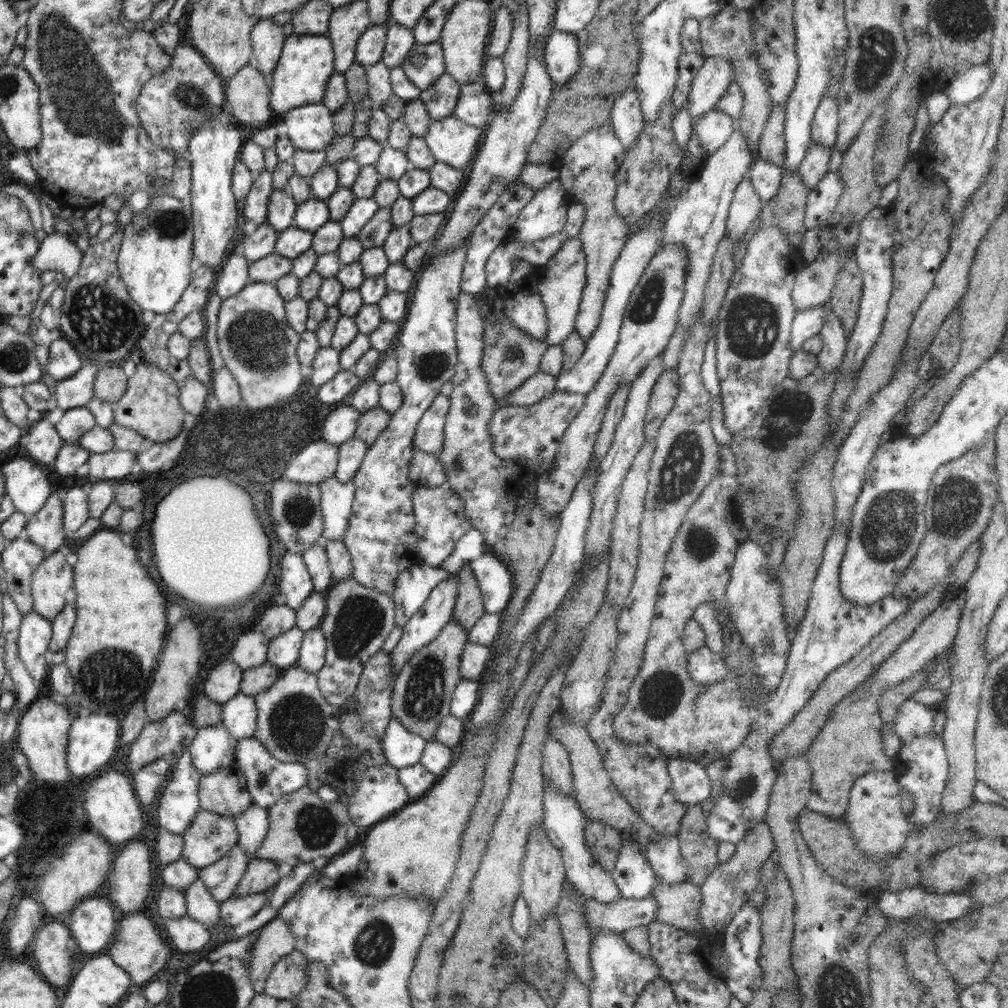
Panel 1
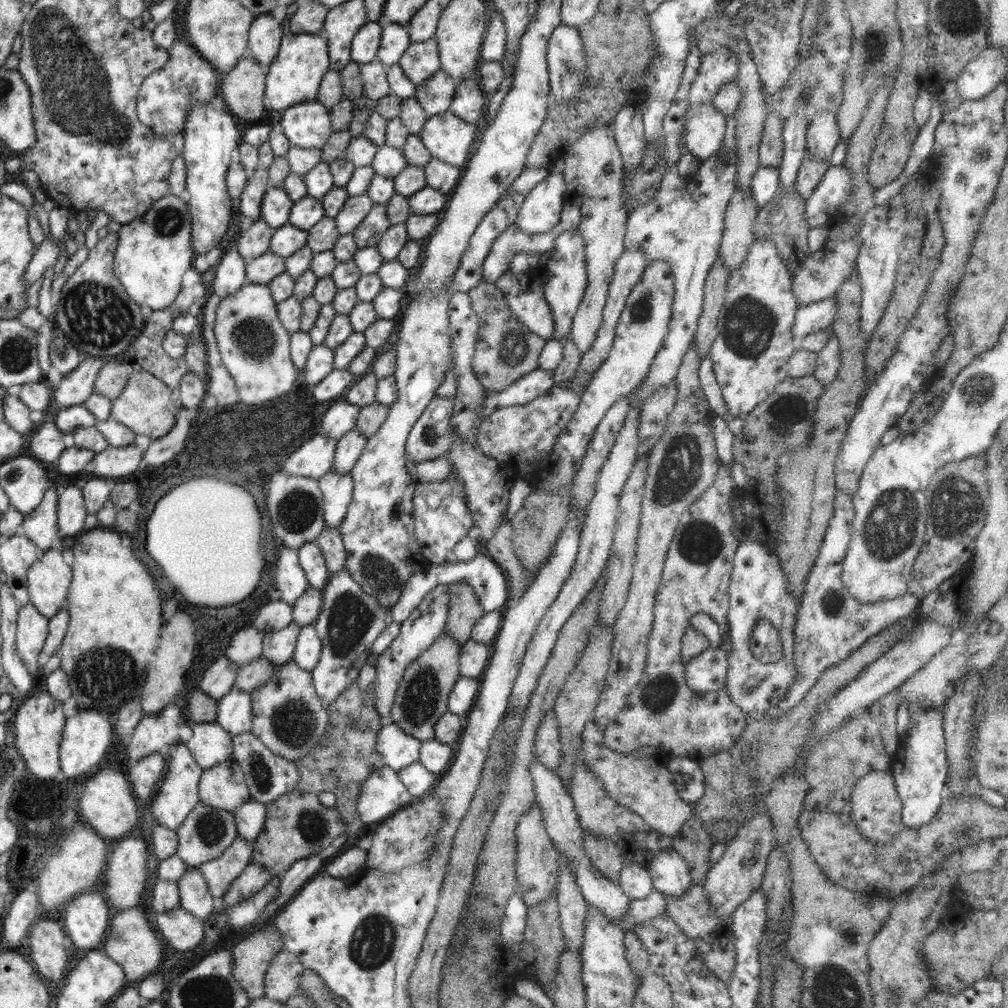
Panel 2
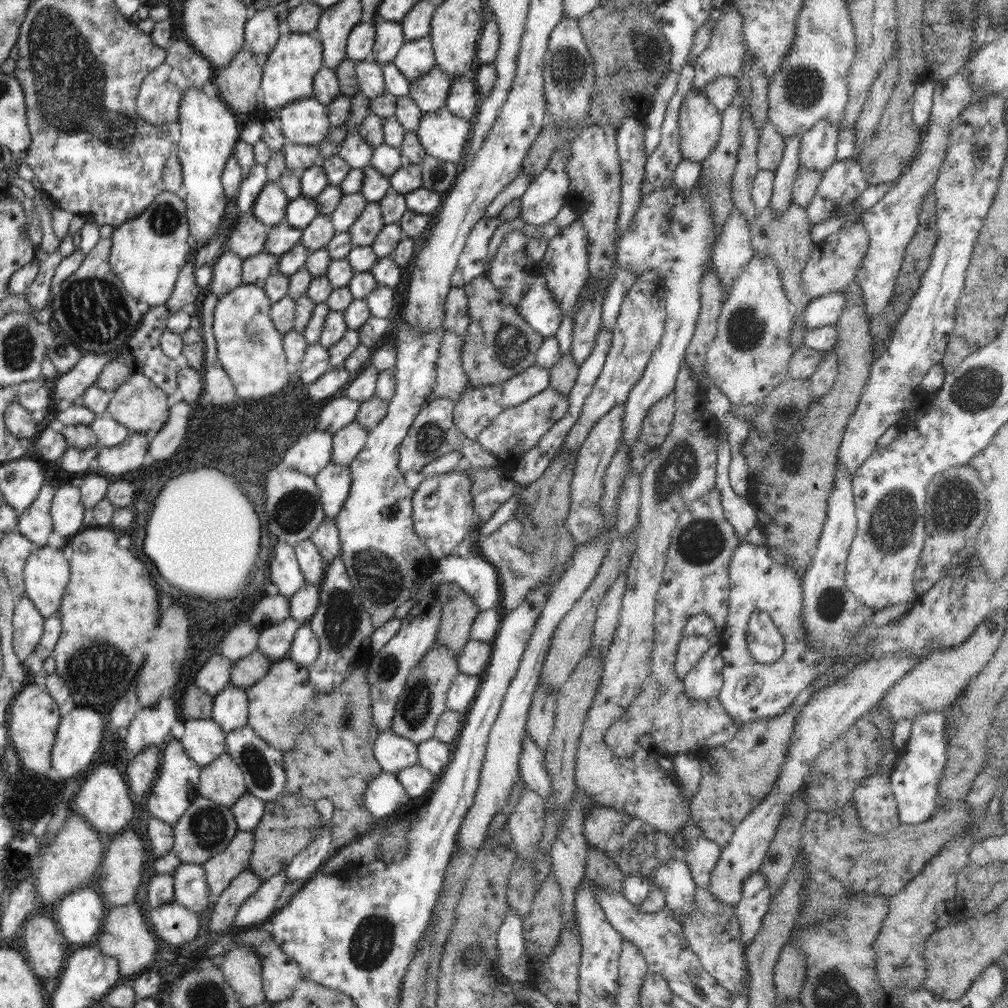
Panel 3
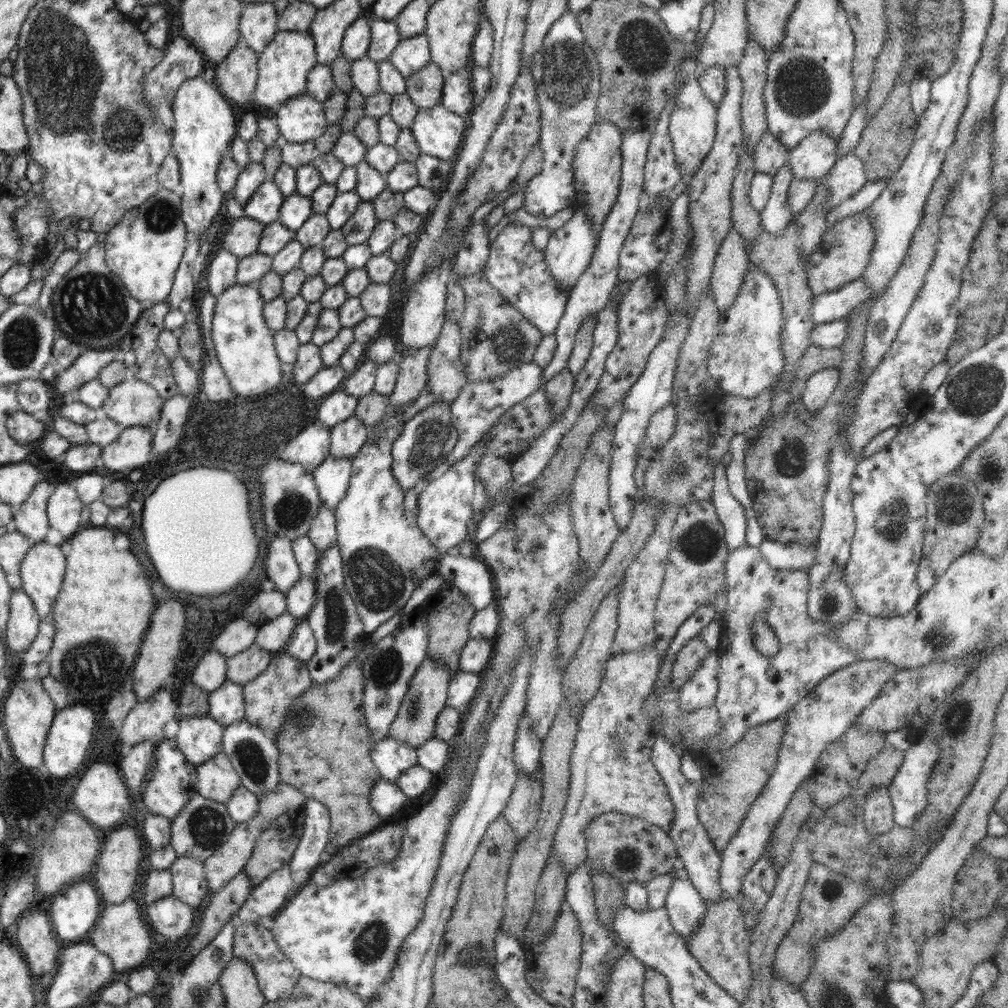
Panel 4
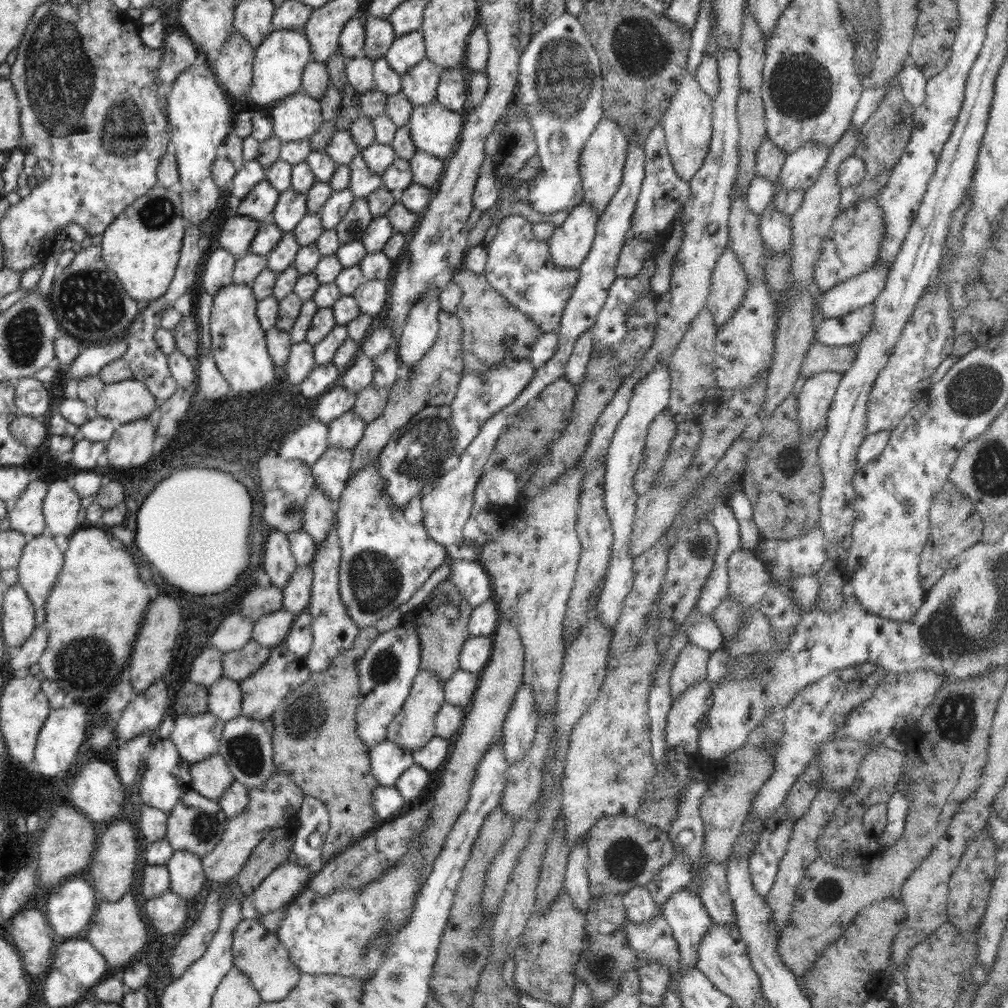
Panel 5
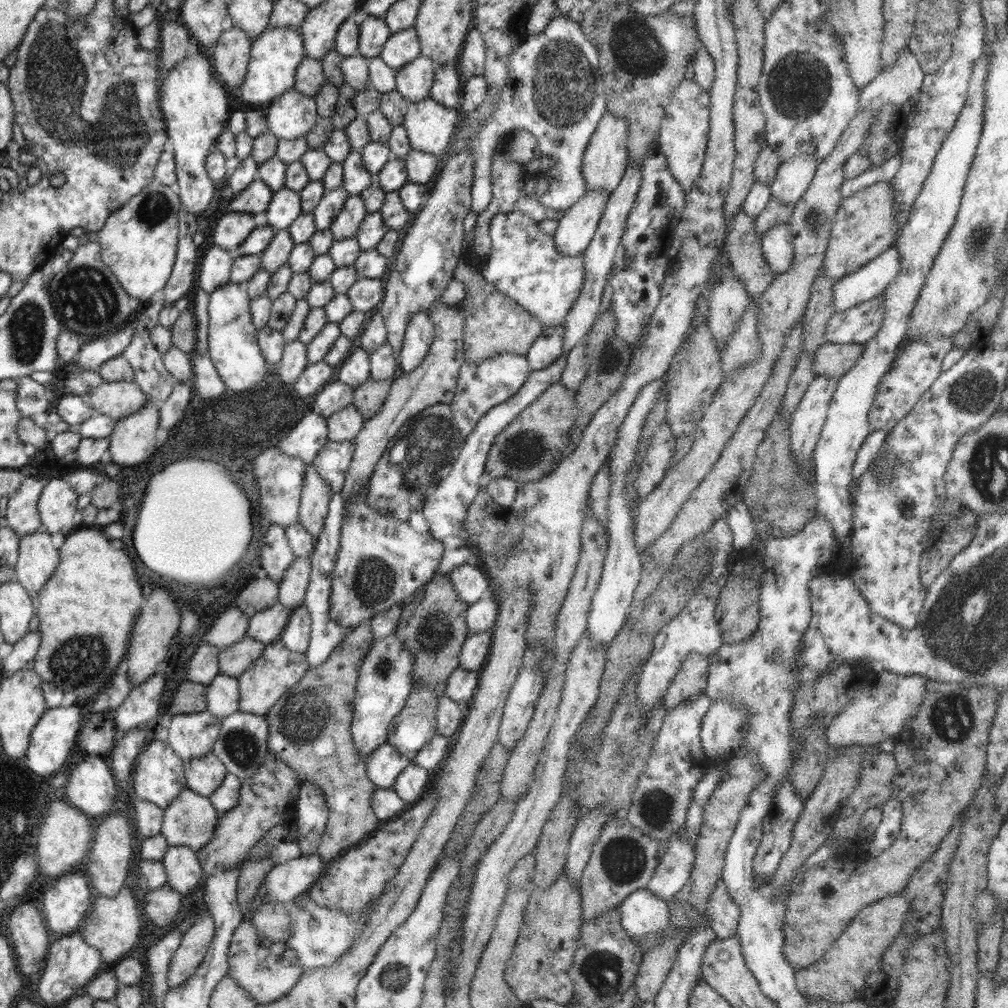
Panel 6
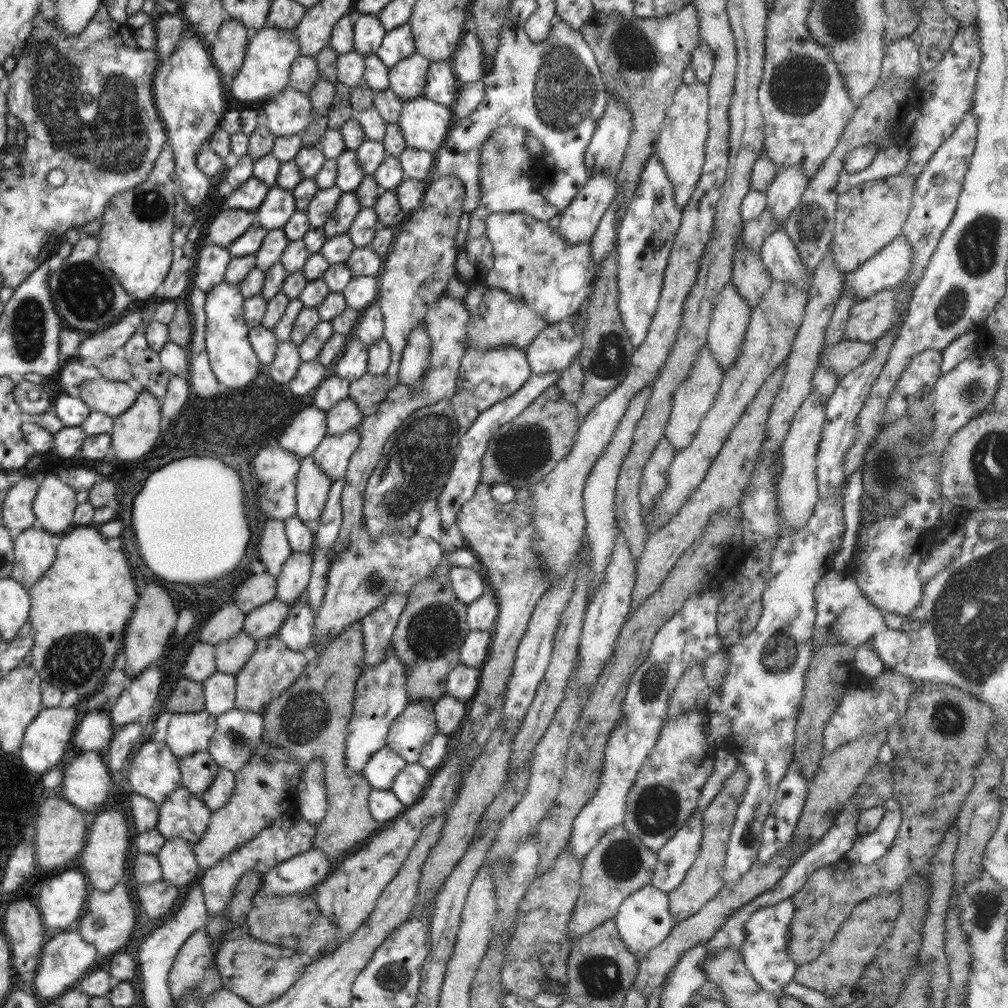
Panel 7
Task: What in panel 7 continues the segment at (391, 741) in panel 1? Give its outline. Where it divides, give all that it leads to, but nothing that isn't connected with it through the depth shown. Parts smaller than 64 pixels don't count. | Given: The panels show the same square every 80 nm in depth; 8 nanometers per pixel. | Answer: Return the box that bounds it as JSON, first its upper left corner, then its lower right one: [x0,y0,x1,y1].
[362,746,407,790]

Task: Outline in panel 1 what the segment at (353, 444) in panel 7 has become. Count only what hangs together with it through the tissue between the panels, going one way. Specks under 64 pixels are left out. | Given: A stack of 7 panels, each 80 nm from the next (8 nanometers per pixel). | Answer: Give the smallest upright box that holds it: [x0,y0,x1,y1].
[318,476,355,541]

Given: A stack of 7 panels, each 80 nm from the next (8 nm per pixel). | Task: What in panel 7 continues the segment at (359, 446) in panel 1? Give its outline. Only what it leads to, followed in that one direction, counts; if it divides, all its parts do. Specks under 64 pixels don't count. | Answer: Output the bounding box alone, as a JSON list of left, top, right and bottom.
[327,397,363,435]

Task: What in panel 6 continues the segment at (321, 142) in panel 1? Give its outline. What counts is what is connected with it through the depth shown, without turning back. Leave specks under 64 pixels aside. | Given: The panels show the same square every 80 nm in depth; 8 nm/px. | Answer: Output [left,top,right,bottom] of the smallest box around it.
[264,89,320,140]

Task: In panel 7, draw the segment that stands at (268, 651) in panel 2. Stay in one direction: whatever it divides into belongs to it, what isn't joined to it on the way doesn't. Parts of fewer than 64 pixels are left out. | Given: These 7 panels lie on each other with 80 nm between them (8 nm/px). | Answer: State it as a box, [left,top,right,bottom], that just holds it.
[243,598,290,640]

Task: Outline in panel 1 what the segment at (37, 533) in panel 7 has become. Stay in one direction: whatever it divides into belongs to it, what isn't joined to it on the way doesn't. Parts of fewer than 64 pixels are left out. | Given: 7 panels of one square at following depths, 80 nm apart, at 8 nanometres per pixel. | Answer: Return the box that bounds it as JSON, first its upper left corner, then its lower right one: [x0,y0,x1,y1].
[32,552,73,621]

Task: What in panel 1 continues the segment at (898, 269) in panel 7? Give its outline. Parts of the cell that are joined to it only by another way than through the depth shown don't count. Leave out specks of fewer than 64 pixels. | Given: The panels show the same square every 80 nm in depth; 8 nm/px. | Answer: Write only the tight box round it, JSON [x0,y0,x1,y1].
[790,305,827,350]

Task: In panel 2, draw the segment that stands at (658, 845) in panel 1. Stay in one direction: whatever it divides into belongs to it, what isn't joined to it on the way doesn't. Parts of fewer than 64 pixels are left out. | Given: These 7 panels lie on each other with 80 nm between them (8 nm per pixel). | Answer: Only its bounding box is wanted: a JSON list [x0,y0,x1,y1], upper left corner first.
[646,846,694,898]

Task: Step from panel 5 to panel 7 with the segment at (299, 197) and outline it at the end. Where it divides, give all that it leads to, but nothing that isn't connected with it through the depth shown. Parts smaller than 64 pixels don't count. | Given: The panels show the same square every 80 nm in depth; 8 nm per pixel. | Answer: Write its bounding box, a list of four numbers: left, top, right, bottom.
[256,186,296,231]

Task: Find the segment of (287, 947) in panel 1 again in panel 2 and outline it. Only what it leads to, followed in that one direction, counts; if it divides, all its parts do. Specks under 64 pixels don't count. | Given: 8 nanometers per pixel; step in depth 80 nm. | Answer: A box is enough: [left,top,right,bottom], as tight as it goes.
[231,923,283,1001]

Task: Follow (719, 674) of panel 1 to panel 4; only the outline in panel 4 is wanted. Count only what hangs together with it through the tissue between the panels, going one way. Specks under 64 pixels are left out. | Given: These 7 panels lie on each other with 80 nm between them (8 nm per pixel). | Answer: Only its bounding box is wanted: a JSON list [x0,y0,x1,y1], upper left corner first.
[680,651,720,713]

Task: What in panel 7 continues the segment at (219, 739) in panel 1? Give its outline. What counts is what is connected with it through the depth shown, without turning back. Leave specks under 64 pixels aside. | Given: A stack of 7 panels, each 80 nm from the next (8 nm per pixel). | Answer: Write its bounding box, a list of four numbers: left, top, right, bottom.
[164,710,216,758]

